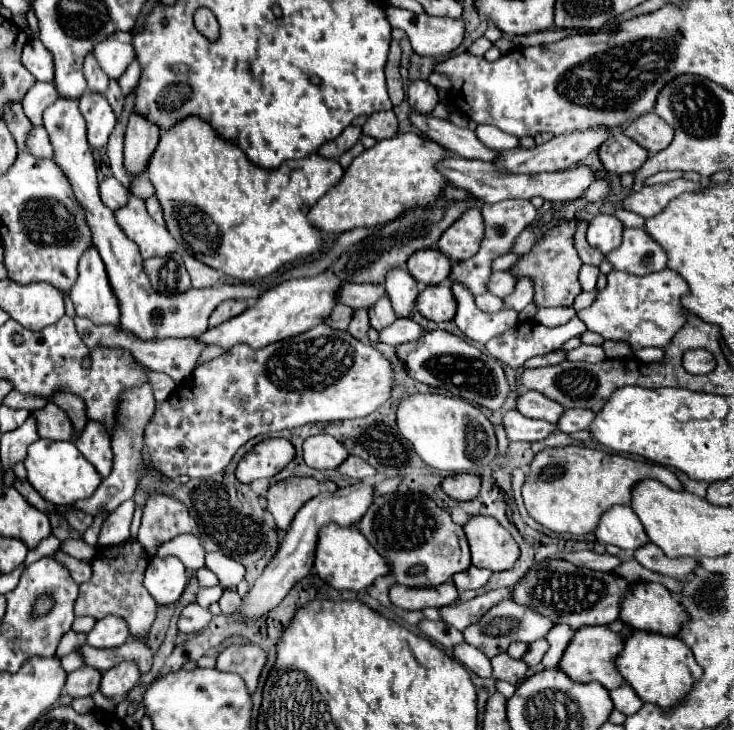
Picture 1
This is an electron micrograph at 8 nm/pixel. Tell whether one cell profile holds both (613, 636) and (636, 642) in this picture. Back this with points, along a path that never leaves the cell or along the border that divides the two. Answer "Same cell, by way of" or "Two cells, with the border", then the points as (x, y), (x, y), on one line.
Two cells, with the border (625, 683), (622, 675), (616, 670), (615, 659), (621, 652), (628, 634), (633, 629)

